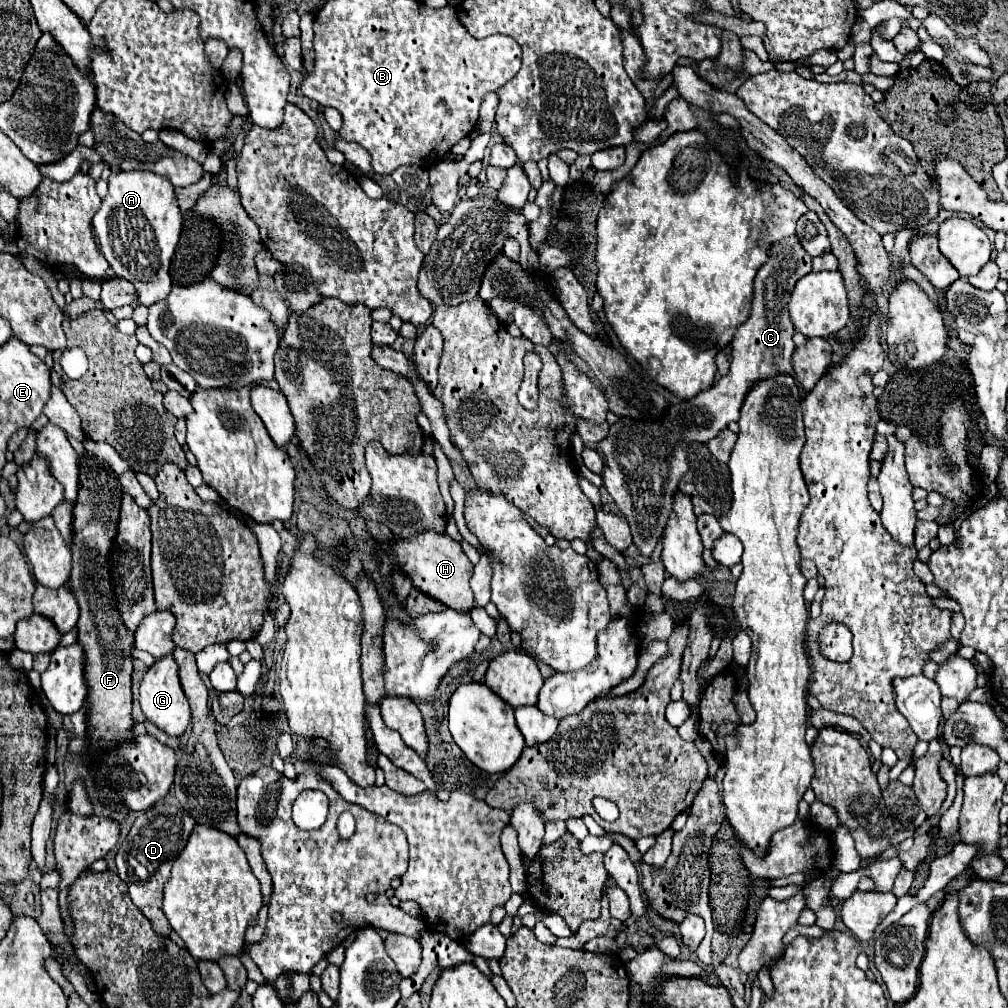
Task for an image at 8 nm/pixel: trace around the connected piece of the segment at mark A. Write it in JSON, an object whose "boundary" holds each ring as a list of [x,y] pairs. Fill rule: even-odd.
{"boundary":[[[116,172],[108,178],[108,194],[94,216],[94,234],[116,276],[136,286],[138,300],[150,306],[170,294],[170,258],[176,250],[182,212],[168,178],[154,172]]]}

